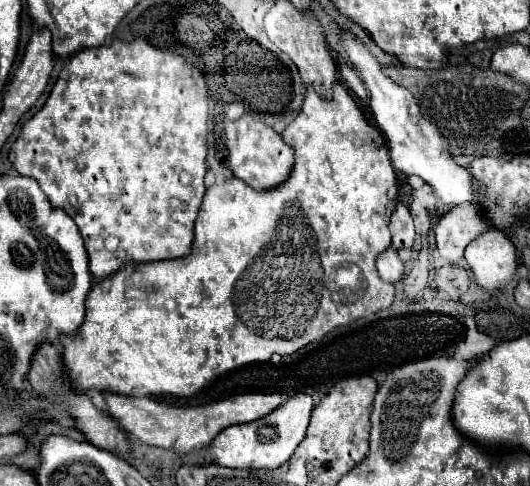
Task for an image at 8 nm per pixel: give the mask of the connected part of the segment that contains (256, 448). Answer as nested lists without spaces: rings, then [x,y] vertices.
[[[295,393],[287,401],[283,401],[277,409],[273,409],[269,415],[253,423],[231,425],[225,431],[221,431],[211,443],[211,457],[215,459],[217,465],[223,465],[223,467],[277,469],[281,463],[285,463],[293,455],[293,451],[305,437],[311,411],[313,411],[311,395]]]

